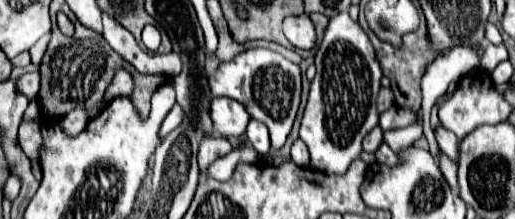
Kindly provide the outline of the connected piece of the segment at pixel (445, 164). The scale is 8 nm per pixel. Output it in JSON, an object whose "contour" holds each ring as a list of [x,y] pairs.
{"contour":[[[440,151],[440,171],[444,173],[446,181],[450,183],[452,193],[456,193],[456,195],[458,195],[458,181],[456,181],[458,165],[456,165],[456,163],[452,163],[452,159],[450,159],[450,157],[444,157],[444,153],[442,153],[442,151]]]}

